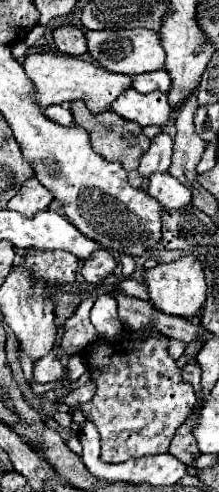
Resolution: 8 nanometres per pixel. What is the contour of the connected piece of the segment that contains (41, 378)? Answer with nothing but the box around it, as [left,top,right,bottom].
[34,352,68,384]

